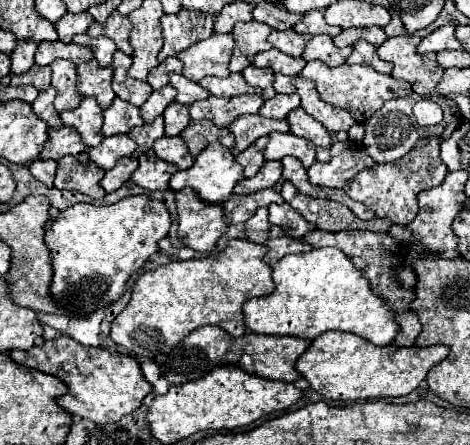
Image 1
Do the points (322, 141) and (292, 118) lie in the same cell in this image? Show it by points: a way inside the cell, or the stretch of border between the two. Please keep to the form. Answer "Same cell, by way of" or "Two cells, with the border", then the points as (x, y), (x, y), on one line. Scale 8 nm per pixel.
Same cell, by way of (320, 136)

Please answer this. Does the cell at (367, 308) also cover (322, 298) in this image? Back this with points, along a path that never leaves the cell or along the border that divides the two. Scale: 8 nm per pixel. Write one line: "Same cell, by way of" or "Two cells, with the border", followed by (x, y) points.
Same cell, by way of (342, 308)

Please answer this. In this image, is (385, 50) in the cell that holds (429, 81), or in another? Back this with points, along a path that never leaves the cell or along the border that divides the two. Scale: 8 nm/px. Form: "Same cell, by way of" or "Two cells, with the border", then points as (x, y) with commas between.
Same cell, by way of (427, 79)

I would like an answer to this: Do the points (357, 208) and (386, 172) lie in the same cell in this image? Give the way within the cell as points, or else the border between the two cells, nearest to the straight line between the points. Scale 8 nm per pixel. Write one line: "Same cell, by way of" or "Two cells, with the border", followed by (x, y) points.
Two cells, with the border (349, 197), (351, 197), (353, 201), (362, 203), (367, 211), (372, 211), (374, 213), (374, 218)

